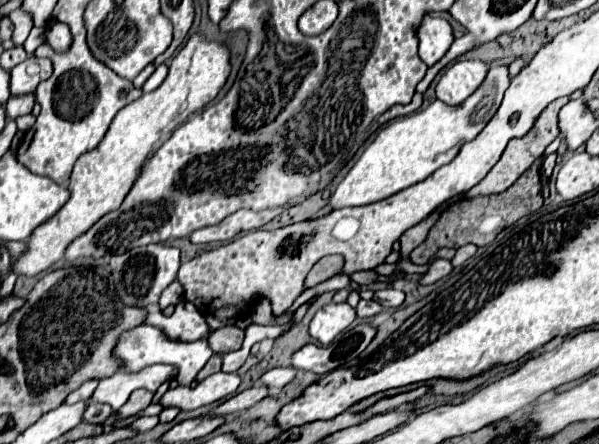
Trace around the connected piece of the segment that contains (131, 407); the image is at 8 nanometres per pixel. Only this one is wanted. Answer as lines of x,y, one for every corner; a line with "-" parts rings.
135,390
132,395
130,395
130,398
128,398
128,402
126,402
124,406
118,410
118,416
120,416
120,418
134,416
136,412
144,410
144,408
146,408
146,406
152,402
152,396
154,396
154,394
150,394
148,390

